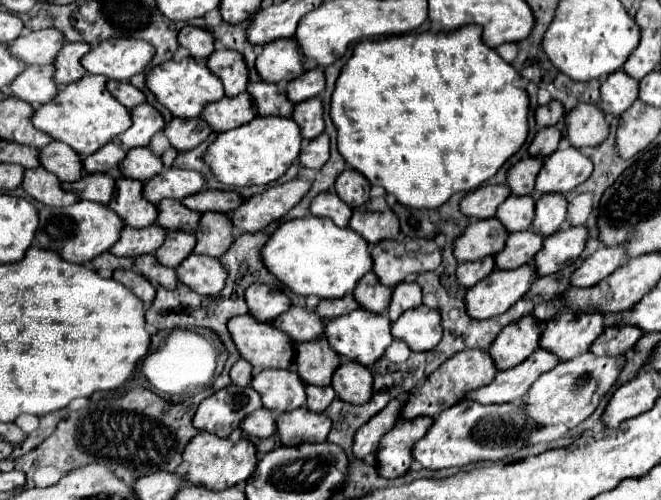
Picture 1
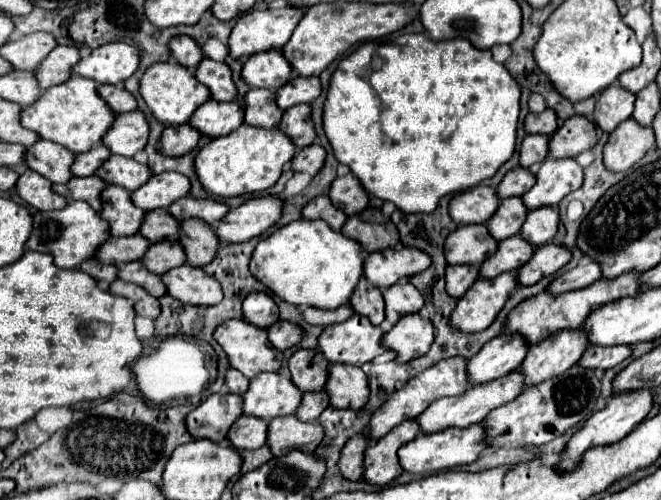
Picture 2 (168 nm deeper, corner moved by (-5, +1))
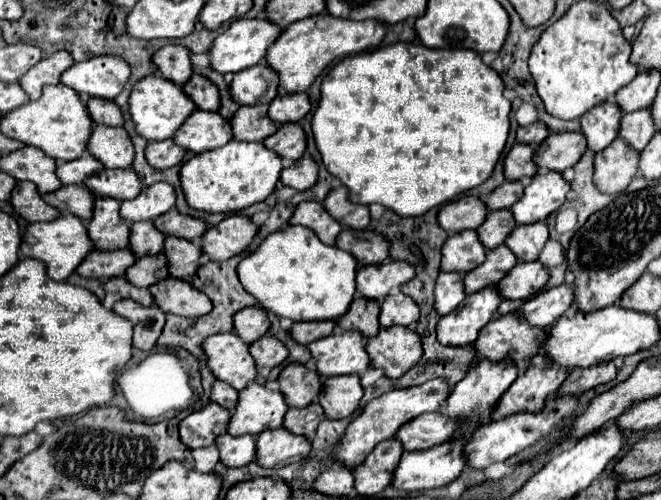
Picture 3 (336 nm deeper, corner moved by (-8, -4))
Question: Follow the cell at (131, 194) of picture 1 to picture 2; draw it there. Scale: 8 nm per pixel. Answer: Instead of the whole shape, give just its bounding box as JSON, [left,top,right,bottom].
[100,185,144,237]

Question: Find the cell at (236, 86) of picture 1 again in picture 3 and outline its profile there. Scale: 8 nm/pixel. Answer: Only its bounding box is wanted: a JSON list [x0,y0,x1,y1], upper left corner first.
[185,74,221,112]

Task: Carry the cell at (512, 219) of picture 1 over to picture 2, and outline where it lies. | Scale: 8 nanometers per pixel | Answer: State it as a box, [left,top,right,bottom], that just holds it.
[486,197,528,241]

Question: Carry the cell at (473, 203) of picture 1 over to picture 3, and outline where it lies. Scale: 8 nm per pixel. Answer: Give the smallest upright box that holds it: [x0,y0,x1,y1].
[439,196,487,232]

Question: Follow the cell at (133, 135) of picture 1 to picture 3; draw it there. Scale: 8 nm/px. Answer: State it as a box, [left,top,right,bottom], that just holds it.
[89,124,135,168]

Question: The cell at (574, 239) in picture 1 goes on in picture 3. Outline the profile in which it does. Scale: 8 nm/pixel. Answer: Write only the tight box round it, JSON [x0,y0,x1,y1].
[499,260,549,300]

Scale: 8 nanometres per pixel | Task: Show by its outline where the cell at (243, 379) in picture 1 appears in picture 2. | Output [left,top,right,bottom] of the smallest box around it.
[224,369,248,395]

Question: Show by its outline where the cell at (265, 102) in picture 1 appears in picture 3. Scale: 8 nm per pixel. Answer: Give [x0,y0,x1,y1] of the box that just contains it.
[233,104,277,142]

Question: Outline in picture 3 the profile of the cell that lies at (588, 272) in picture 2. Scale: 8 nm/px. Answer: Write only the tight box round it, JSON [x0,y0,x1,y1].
[519,284,575,326]

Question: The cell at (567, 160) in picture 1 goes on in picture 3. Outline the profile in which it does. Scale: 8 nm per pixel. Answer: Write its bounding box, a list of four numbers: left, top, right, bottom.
[511,170,571,224]

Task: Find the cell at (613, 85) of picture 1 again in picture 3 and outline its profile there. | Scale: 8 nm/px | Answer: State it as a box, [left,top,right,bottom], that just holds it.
[581,102,623,152]

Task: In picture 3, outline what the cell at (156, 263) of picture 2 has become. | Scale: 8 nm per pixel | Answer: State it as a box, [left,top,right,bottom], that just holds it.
[125,254,169,288]

